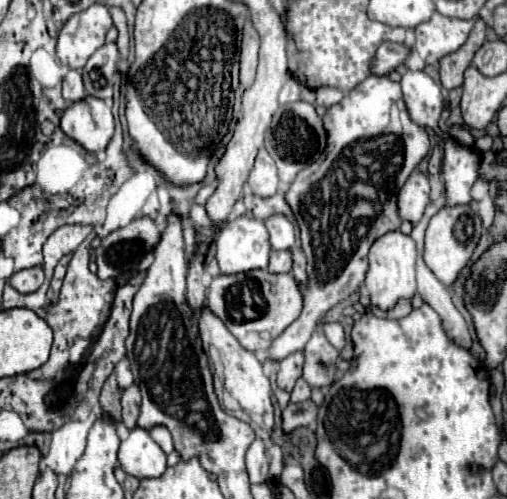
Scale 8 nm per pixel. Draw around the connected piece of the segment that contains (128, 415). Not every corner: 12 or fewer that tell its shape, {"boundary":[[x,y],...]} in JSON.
{"boundary":[[135,384],[123,390],[123,424],[137,426],[141,392]]}

